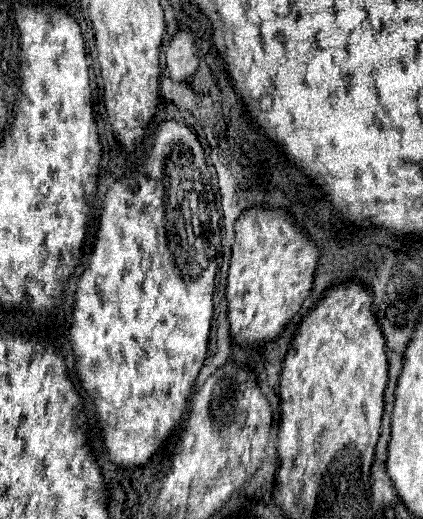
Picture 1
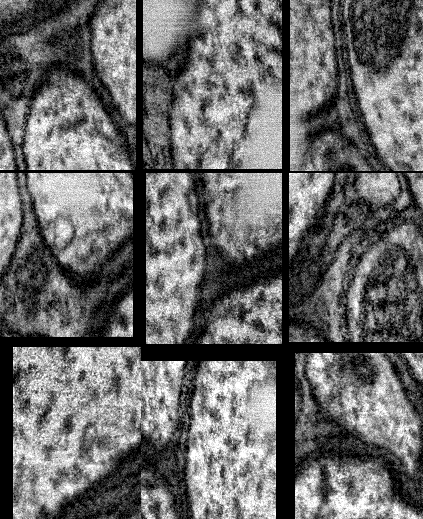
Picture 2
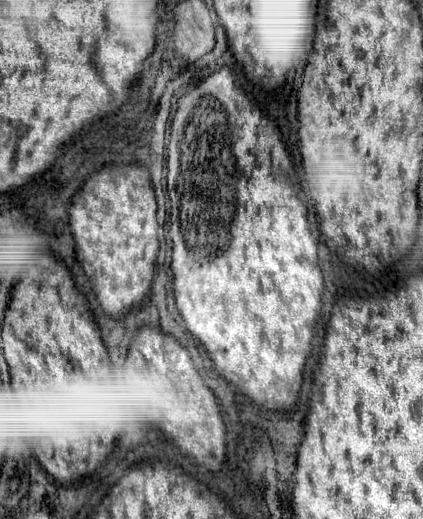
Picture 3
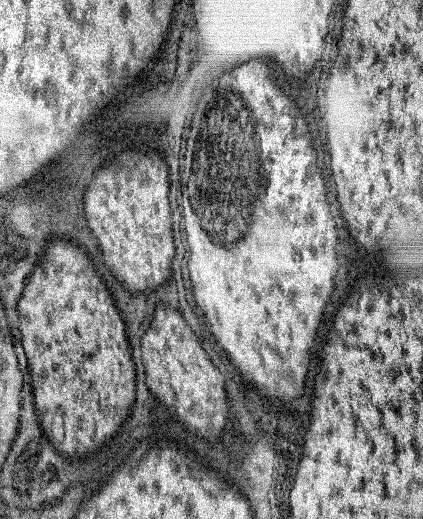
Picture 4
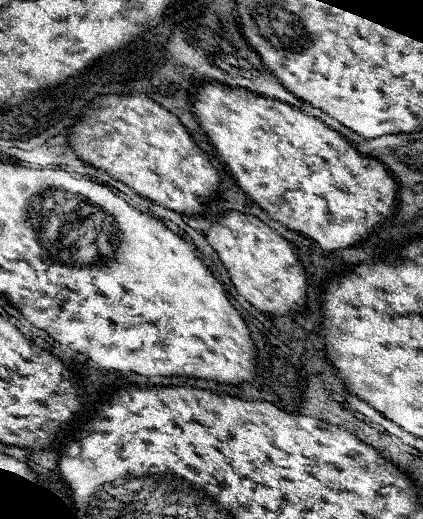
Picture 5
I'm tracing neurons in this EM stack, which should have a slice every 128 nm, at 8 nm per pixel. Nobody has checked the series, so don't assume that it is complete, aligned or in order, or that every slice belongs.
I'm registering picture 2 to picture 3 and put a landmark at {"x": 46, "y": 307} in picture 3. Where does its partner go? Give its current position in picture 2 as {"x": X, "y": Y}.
{"x": 68, "y": 98}

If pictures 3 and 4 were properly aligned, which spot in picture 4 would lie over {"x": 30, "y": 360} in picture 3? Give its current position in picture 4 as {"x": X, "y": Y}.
{"x": 46, "y": 353}

